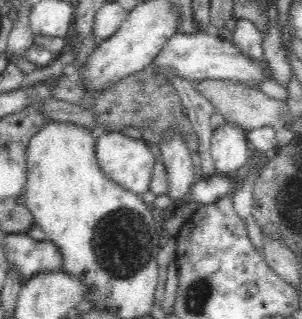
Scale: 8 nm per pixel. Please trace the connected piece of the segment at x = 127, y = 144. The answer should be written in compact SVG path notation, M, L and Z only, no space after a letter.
M105 131L96 137L97 161L103 174L121 188L141 195L150 191L150 184L156 161L156 150L143 140L129 138L119 131Z

